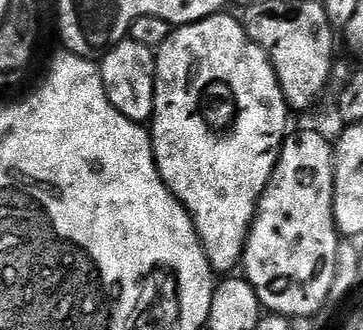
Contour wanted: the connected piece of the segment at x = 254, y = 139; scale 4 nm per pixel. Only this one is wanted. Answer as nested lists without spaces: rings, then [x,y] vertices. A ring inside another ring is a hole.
[[[194,22],[194,36],[186,36],[192,38],[192,42],[186,44],[186,62],[178,62],[178,76],[168,78],[166,102],[160,104],[160,100],[154,100],[154,117],[148,129],[160,176],[194,219],[206,255],[213,259],[232,254],[236,260],[236,256],[245,255],[254,211],[270,183],[282,144],[288,137],[288,107],[268,56],[247,36],[245,25],[240,27],[240,34],[214,34],[208,30],[202,44],[196,44],[196,36]]]

